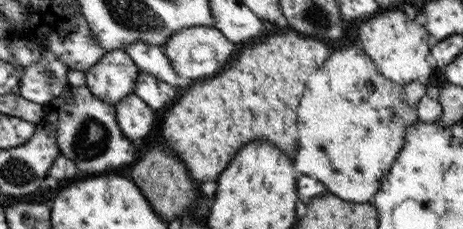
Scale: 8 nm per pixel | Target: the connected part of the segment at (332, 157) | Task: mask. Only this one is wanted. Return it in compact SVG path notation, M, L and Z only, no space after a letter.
M355 46L342 47L341 49L330 49L329 56L319 65L311 74L307 75L306 89L300 97L300 103L298 103L298 143L294 151L294 167L302 173L302 175L310 175L312 179L320 181L320 177L328 179L332 185L326 185L326 191L340 197L340 199L354 199L354 203L364 203L366 199L370 199L374 193L378 193L378 187L380 187L380 181L382 177L386 175L390 165L394 165L394 159L396 154L402 149L403 144L403 131L406 126L409 126L412 122L418 121L416 117L416 110L408 106L408 103L404 102L404 93L401 85L388 81L381 73L378 73L373 61L360 49Z

